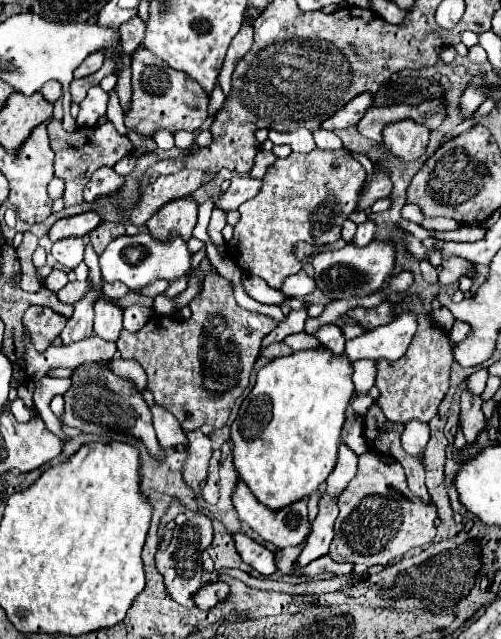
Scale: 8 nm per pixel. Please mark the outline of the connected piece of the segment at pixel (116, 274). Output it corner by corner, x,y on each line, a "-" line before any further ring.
141,231
135,237
129,237
129,235
117,237
107,245
107,249
101,253
101,275
103,275
103,281
107,283
121,281
131,291
139,291
157,279
175,281
187,275
189,263
191,263
191,253
187,251
187,243
183,239
177,237
173,241
159,243
147,231

